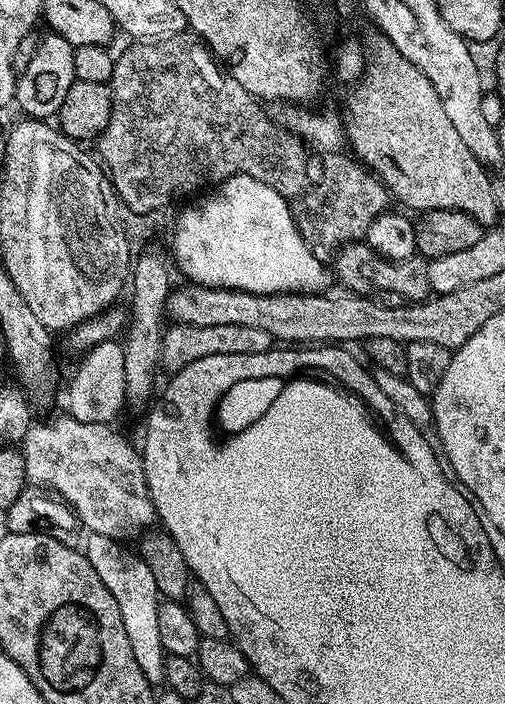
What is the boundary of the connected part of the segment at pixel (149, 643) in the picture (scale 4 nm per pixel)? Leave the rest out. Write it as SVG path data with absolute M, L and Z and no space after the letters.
M88 532L82 544L84 557L94 566L94 574L102 578L106 590L114 594L114 602L118 602L118 611L122 614L122 626L126 630L126 638L130 638L130 650L134 650L134 658L138 666L142 666L142 674L154 686L164 684L165 651L162 637L158 635L158 610L162 597L158 590L158 582L154 582L154 573L141 558L139 551L132 552L121 541L106 538L106 534Z

